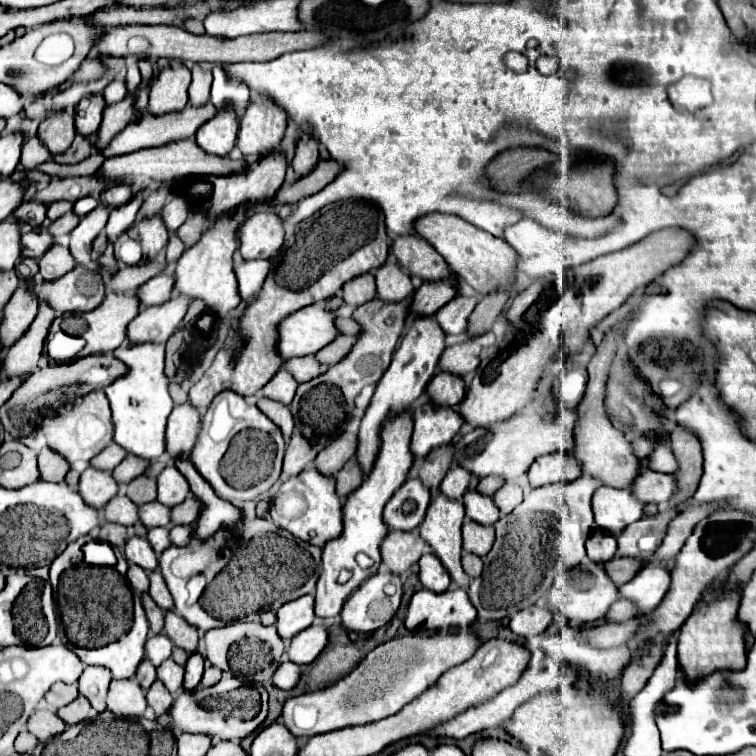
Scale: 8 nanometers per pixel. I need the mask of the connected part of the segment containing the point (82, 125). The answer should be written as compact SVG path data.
M102 93L86 95L76 107L76 131L82 133L84 137L90 137L92 133L96 133L102 121L104 105L106 103L104 103Z

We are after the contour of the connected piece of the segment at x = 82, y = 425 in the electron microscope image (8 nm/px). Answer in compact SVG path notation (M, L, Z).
M92 391L90 395L82 397L72 409L68 409L66 417L58 417L58 415L46 417L42 421L42 427L38 427L36 435L44 435L50 449L64 455L74 469L84 471L90 459L96 457L112 441L112 431L114 427L112 427L110 405L104 391Z

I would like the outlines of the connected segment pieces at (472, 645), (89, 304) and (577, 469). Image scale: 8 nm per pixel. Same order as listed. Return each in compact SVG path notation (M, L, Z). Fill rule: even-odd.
M438 633L430 637L394 637L374 647L346 677L336 683L286 701L282 721L294 737L312 737L350 725L366 725L398 713L412 699L432 687L444 671L470 659L480 647L474 633Z
M82 265L52 283L32 281L32 287L40 301L54 307L56 315L94 311L104 301L102 277L96 271L84 269Z
M548 453L538 457L528 469L532 487L542 487L560 481L574 481L582 475L582 467L572 453Z

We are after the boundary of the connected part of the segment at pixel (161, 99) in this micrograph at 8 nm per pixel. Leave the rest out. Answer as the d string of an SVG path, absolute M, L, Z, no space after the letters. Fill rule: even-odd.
M176 63L162 69L150 87L148 111L152 115L162 115L182 109L188 103L188 85L190 69L186 65Z

